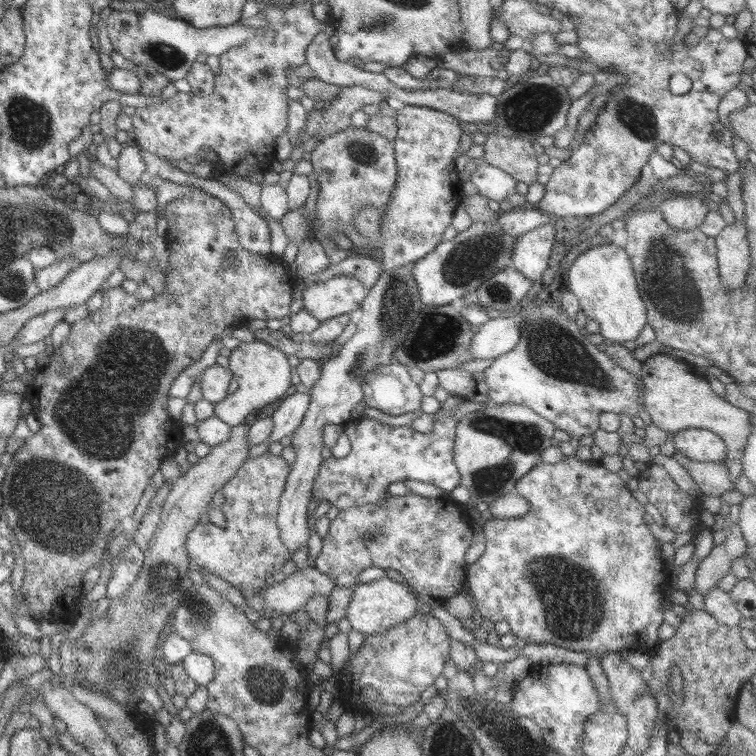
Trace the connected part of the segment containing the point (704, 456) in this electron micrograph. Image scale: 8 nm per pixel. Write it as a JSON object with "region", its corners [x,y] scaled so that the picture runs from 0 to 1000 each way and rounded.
{"region":[[[906,567],[890,575],[893,598],[918,611],[956,611],[960,606],[958,585],[942,571],[930,567]]]}

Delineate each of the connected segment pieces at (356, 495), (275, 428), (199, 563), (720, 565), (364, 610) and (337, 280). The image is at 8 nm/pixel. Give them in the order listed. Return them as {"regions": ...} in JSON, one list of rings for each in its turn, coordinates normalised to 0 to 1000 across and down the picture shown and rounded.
{"regions":[[[[594,544],[573,557],[573,565],[562,573],[548,570],[542,563],[517,565],[483,552],[454,563],[464,595],[454,606],[427,608],[411,640],[411,660],[435,664],[448,676],[464,669],[499,668],[512,656],[509,644],[532,635],[567,638],[586,652],[595,652],[607,635],[598,611],[598,586],[606,552]]],[[[410,516],[407,519],[390,519],[376,525],[368,540],[360,545],[360,567],[353,578],[357,586],[368,585],[374,577],[385,575],[385,570],[396,563],[401,546],[406,544]]],[[[353,597],[345,603],[327,606],[291,646],[295,664],[290,672],[295,680],[298,696],[291,698],[282,692],[272,692],[271,694],[258,692],[258,696],[245,708],[245,728],[247,728],[247,735],[255,749],[269,751],[274,759],[284,759],[287,765],[298,767],[316,782],[324,794],[333,791],[347,780],[348,775],[352,775],[351,762],[353,759],[372,755],[376,751],[373,747],[384,741],[382,731],[369,712],[369,702],[364,690],[366,668],[372,649],[377,644],[381,622],[381,614],[370,603],[361,603]]],[[[974,692],[962,693],[959,713],[940,724],[939,730],[923,743],[917,778],[922,786],[935,786],[955,762],[964,757],[972,738],[985,734],[987,718]]],[[[508,762],[485,771],[472,770],[466,775],[466,788],[455,816],[462,821],[464,833],[483,841],[493,840],[536,823],[553,808],[553,802],[554,796],[541,776]]],[[[443,364],[427,373],[401,378],[399,410],[425,427],[475,409],[480,389],[483,381],[475,370]]]]}

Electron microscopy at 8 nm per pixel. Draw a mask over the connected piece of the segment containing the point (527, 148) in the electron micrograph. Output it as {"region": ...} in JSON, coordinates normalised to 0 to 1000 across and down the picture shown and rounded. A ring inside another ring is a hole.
{"region":[[[647,177],[639,190],[639,214],[673,230],[683,241],[705,243],[709,235],[710,206],[702,188],[690,183],[668,183]]]}

